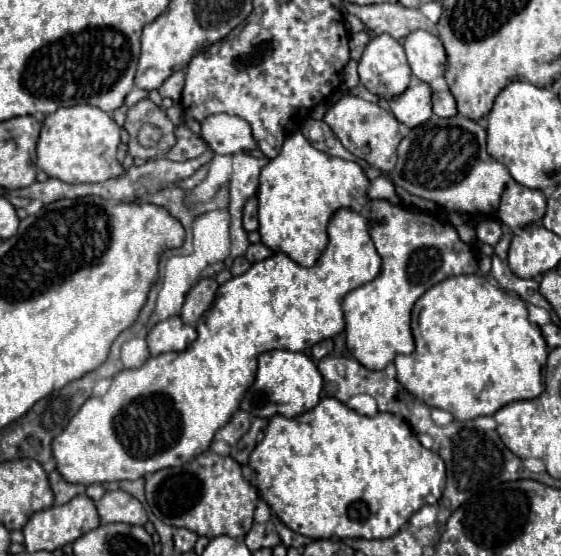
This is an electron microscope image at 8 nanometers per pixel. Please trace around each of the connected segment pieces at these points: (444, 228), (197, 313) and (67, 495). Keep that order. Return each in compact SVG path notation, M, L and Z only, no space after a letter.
M372 200L372 202L370 202L368 224L370 224L370 238L372 238L372 242L374 242L374 246L376 246L378 256L382 258L382 270L380 270L380 274L378 274L372 282L368 282L368 284L364 284L364 286L352 290L352 292L344 298L342 308L344 308L344 320L346 320L346 346L348 346L348 350L352 352L352 356L354 356L362 366L366 366L366 368L370 368L370 370L382 370L382 368L386 368L398 354L412 354L412 352L414 352L414 338L412 338L412 330L410 330L410 312L412 312L414 302L416 302L428 288L432 288L434 284L438 284L438 282L442 282L442 280L446 280L446 278L450 278L450 276L456 276L456 274L476 274L476 272L478 272L478 254L472 250L472 246L468 246L466 242L460 240L460 236L458 236L458 232L456 232L456 228L454 228L452 224L448 224L448 222L444 222L442 218L436 218L436 216L432 216L432 214L426 214L426 212L420 212L420 210L410 210L410 208L402 206L402 204L392 204L392 202L388 202L388 200Z
M202 278L198 284L194 284L186 294L186 302L182 306L180 318L186 324L196 324L198 318L212 306L216 290L218 290L218 282L214 278Z
M54 470L50 474L50 486L52 486L52 492L56 496L56 504L66 504L70 502L74 496L80 496L86 492L86 486L84 484L70 484L66 482L58 470Z

